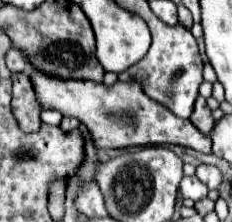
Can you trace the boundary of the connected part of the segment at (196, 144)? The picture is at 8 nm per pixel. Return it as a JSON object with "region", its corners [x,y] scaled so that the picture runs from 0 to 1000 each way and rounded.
{"region":[[[134,311],[125,356],[151,392],[159,455],[185,491],[237,491],[272,527],[323,527],[375,572],[392,635],[418,662],[522,671],[573,653],[789,653],[866,689],[909,689],[909,626],[875,608],[815,536],[772,536],[694,464],[668,464],[625,428],[591,365],[496,365],[478,392],[418,365],[358,356],[263,356],[159,311]]]}

